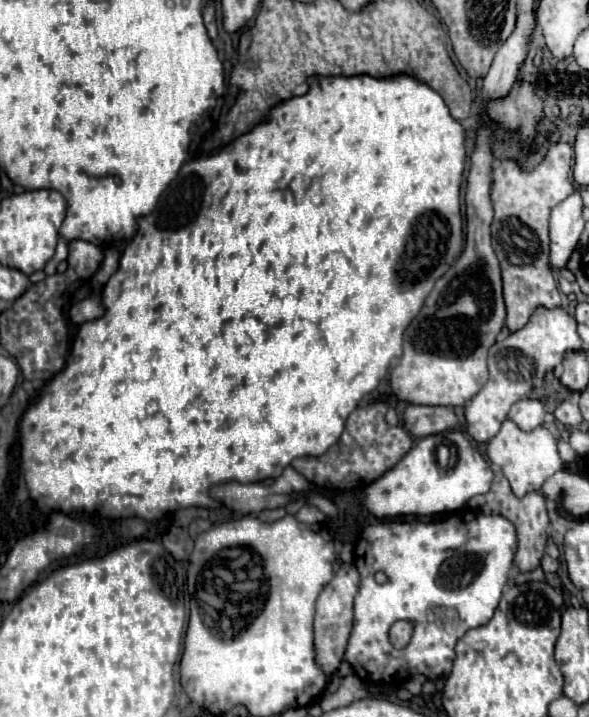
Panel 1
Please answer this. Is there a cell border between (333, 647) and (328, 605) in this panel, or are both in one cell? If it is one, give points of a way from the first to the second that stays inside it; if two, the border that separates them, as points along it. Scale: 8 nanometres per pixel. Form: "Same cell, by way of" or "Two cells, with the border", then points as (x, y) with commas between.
Same cell, by way of (327, 627)

